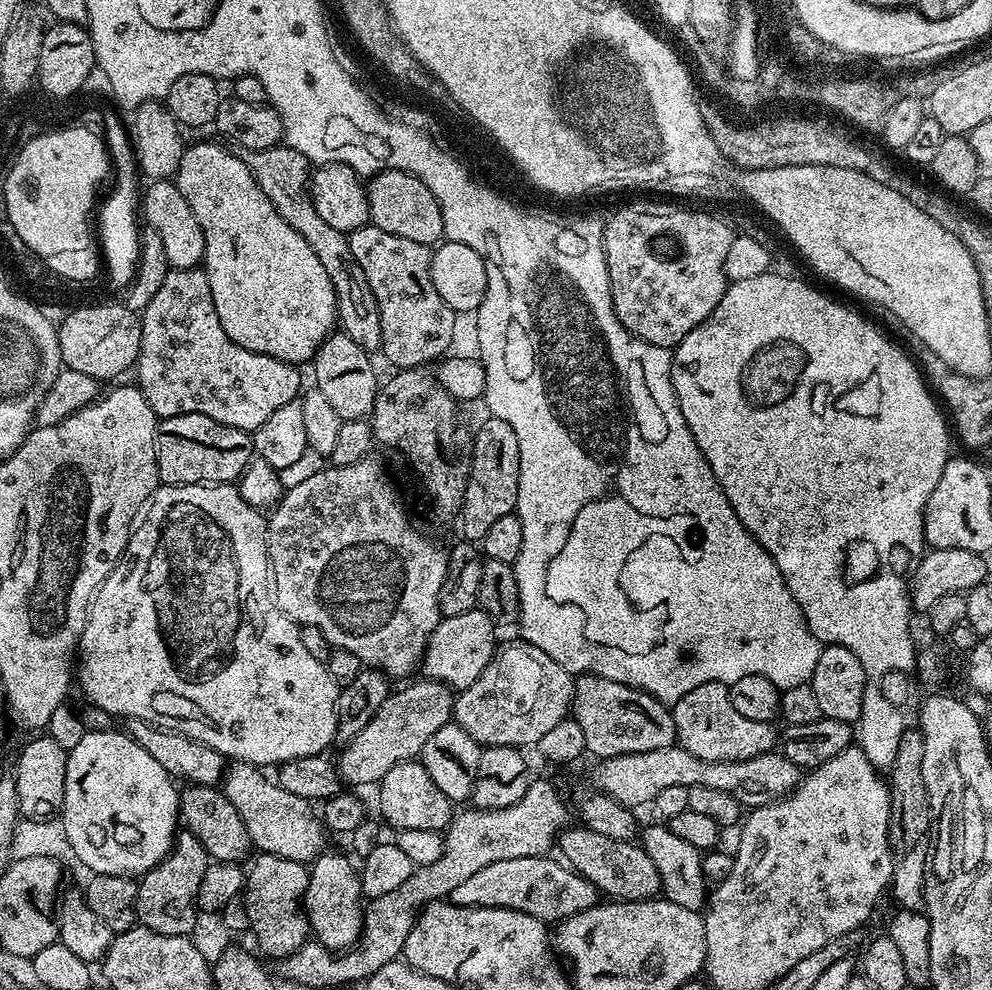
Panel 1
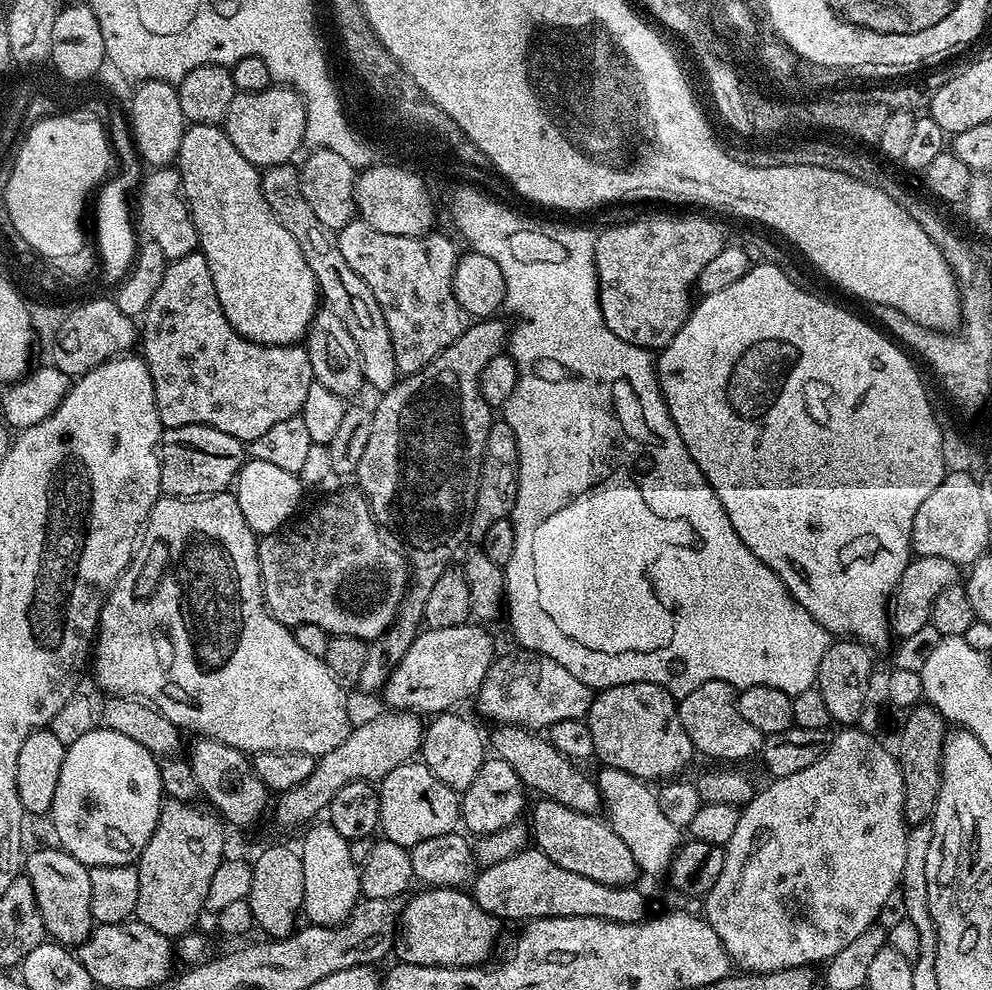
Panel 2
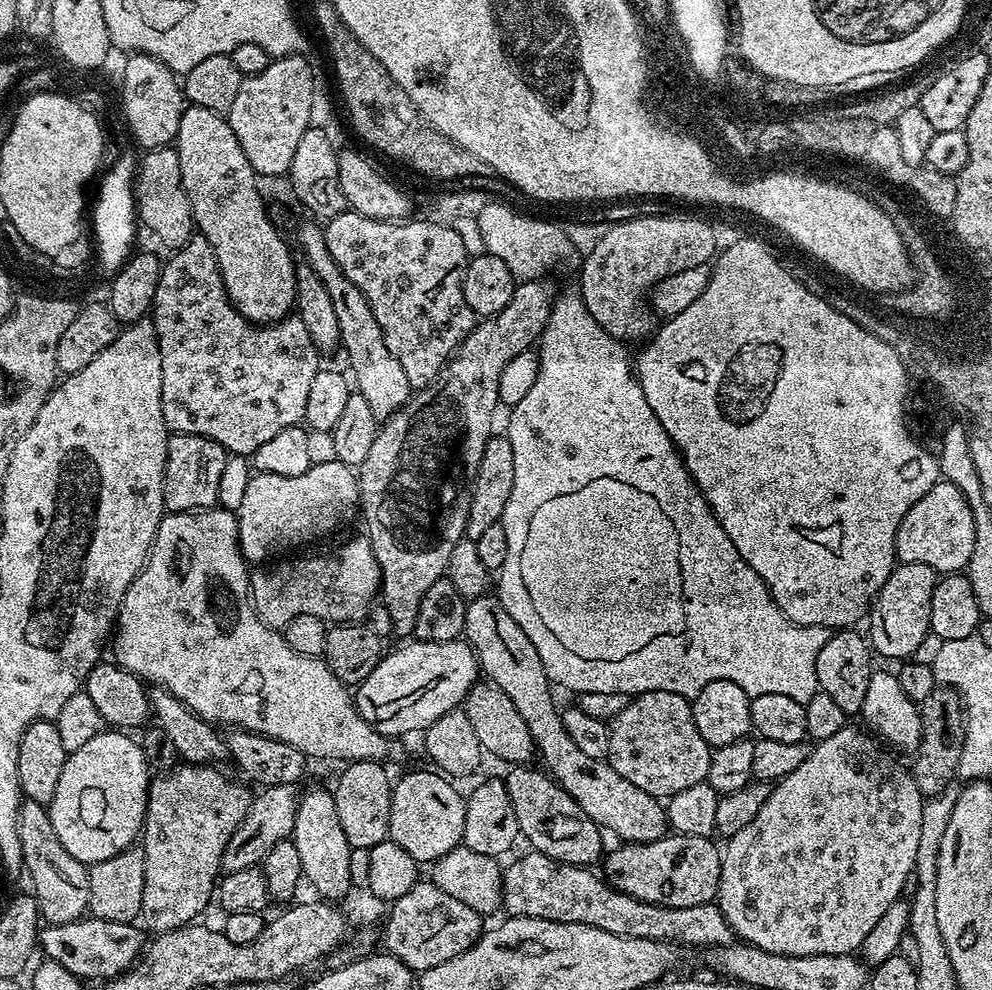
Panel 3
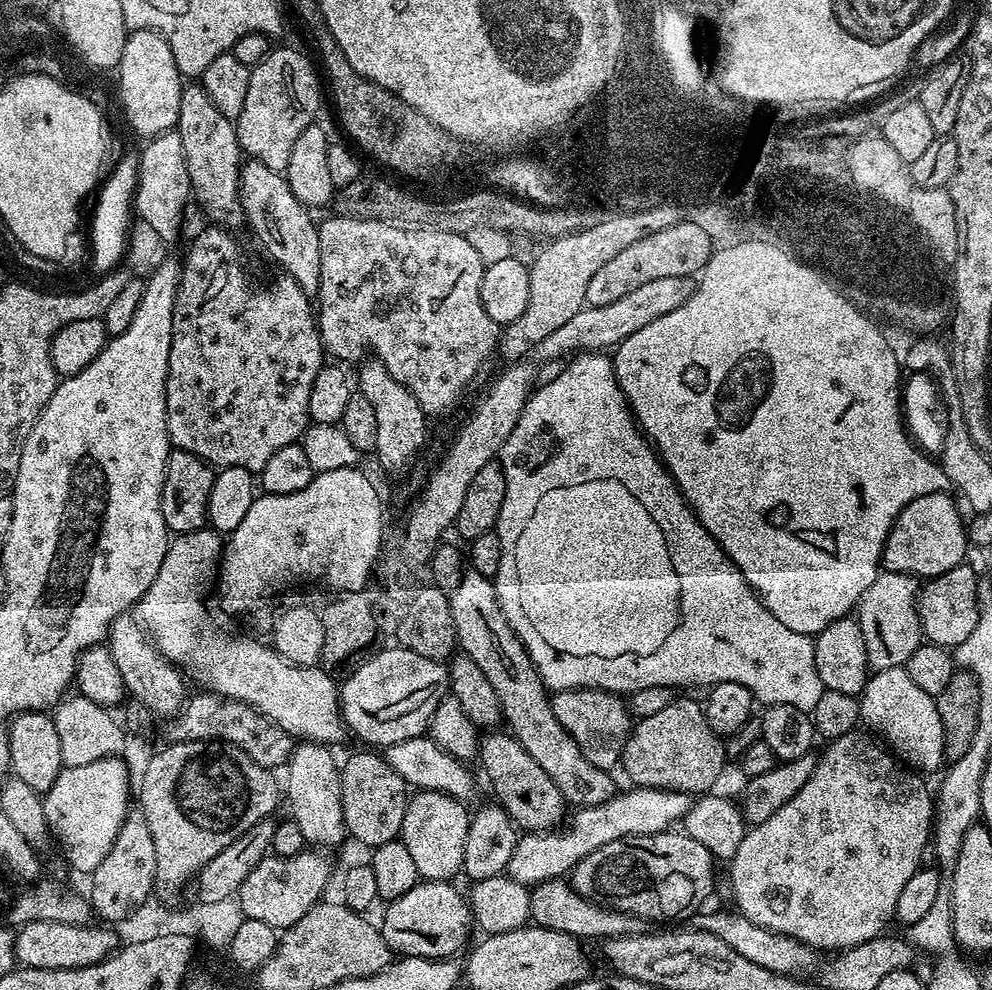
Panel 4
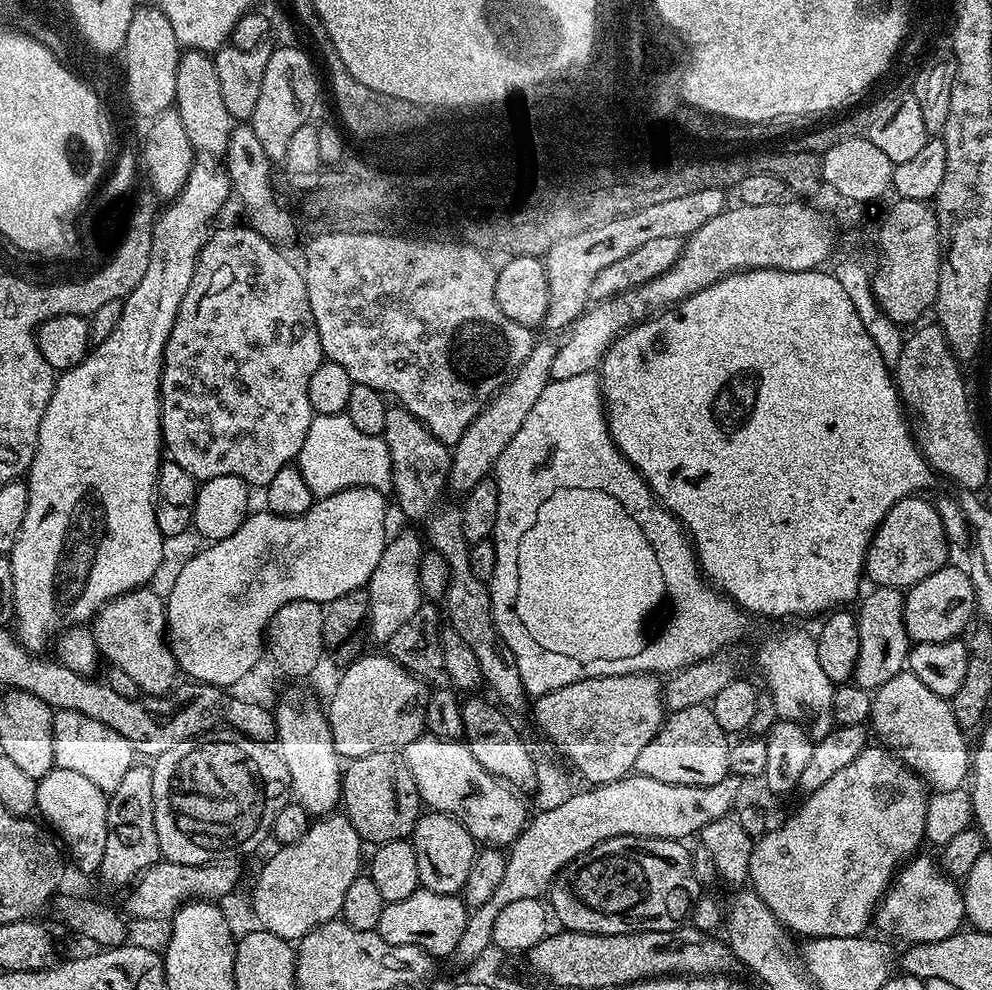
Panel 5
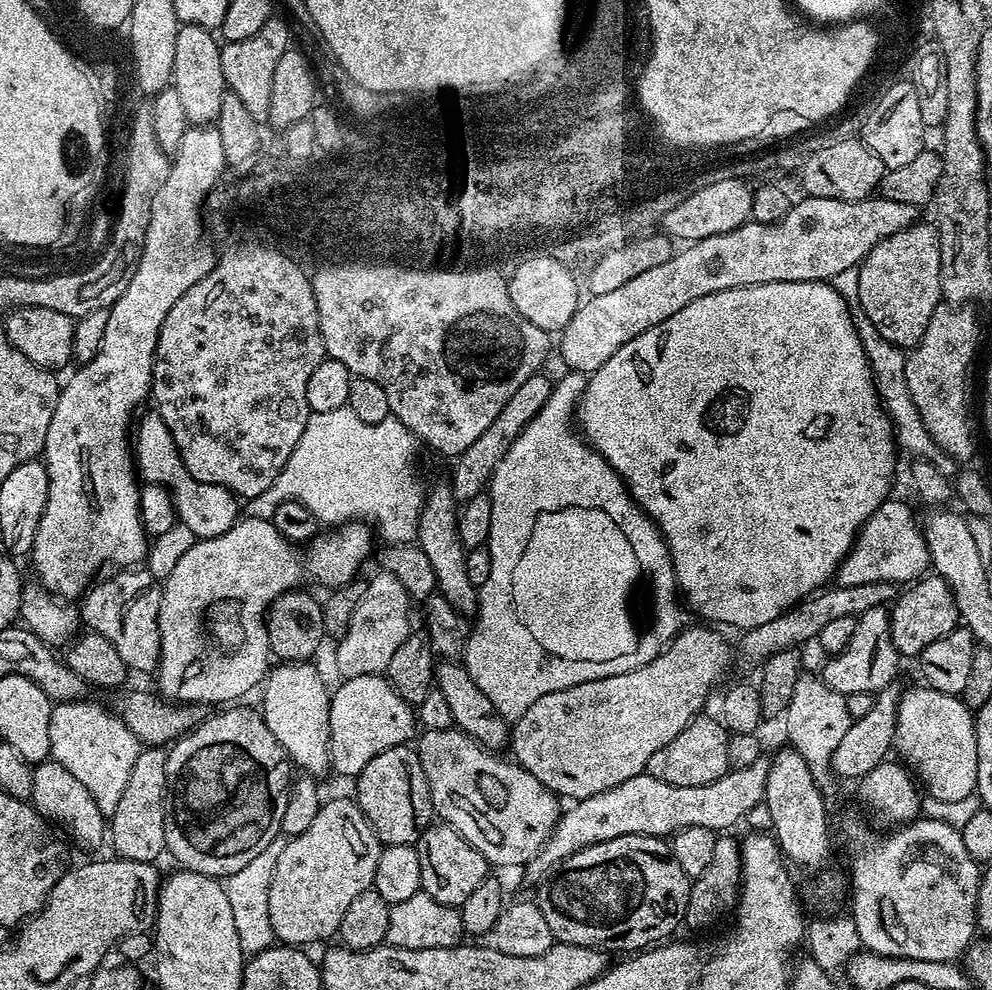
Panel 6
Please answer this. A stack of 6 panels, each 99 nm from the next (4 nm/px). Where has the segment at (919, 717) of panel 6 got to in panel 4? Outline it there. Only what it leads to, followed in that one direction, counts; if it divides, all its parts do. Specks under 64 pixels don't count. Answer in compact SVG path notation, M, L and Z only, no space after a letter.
M907 667L873 671L858 699L863 727L879 737L890 749L891 755L920 774L941 771L945 763L944 731L942 720L938 718L936 698L926 694L926 690L921 690L914 683Z

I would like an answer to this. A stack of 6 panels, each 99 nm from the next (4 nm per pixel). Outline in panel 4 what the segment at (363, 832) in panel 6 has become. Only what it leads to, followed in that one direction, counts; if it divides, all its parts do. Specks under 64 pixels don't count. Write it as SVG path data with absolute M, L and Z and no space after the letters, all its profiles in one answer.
M305 850L292 856L267 856L250 872L249 877L242 882L236 895L241 912L247 920L266 922L272 928L283 930L302 918L302 914L310 909L320 899L330 878L330 864L325 853L318 850Z

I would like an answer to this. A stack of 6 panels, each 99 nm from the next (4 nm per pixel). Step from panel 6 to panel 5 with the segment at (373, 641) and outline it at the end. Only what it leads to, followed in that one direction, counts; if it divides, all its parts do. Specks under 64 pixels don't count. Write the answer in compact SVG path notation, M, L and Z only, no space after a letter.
M400 532L391 537L382 550L382 558L378 558L378 566L374 566L374 574L368 580L368 622L367 631L380 642L394 638L394 633L413 616L422 603L420 590L420 548L421 537L412 532Z

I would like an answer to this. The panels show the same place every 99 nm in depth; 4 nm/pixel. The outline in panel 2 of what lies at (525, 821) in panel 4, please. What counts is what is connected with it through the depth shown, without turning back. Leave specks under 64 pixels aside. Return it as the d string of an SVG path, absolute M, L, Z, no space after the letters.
M547 798L537 799L537 804L530 808L532 824L530 836L535 847L550 858L550 862L558 862L562 870L574 870L574 874L583 874L585 878L594 878L594 882L602 882L606 886L622 888L633 883L638 876L634 862L634 854L630 854L626 842L614 834L607 819L590 812L570 810L570 806L562 806L562 802L554 802Z

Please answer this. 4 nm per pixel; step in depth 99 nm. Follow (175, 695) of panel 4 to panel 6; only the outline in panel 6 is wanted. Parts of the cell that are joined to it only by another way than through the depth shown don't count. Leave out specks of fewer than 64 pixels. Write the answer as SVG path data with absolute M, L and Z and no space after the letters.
M129 566L113 573L109 580L93 583L79 601L78 611L83 627L89 633L106 638L133 673L155 673L160 662L158 614L161 581L149 574L144 566Z

